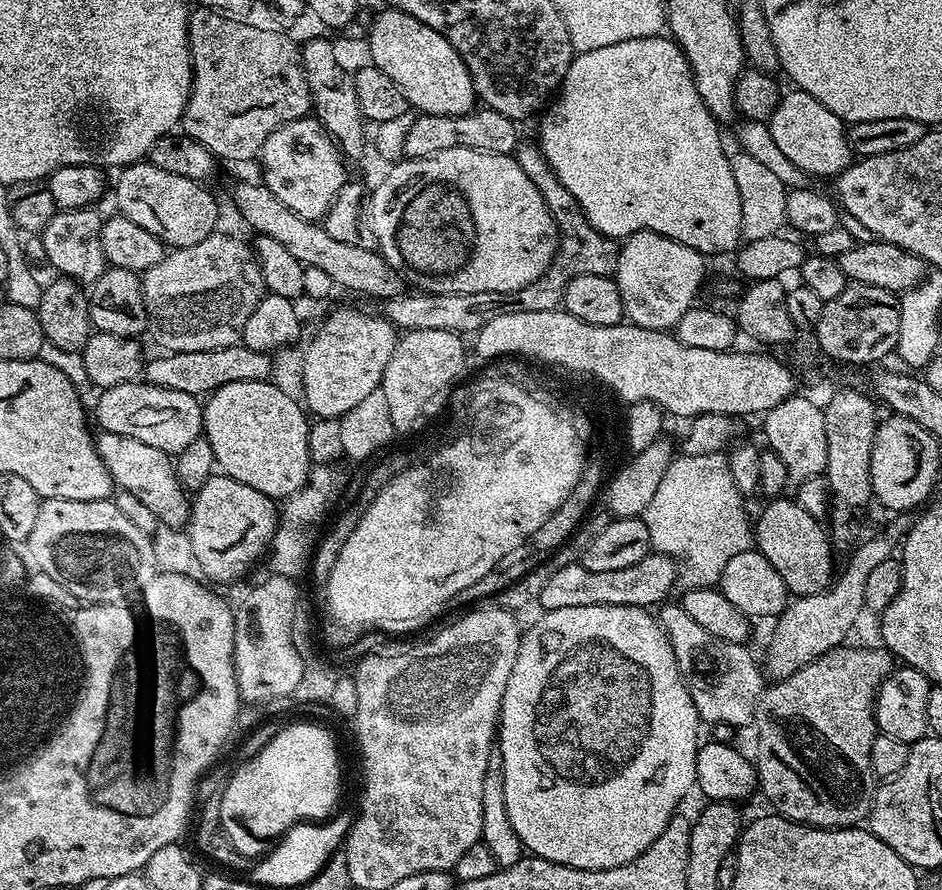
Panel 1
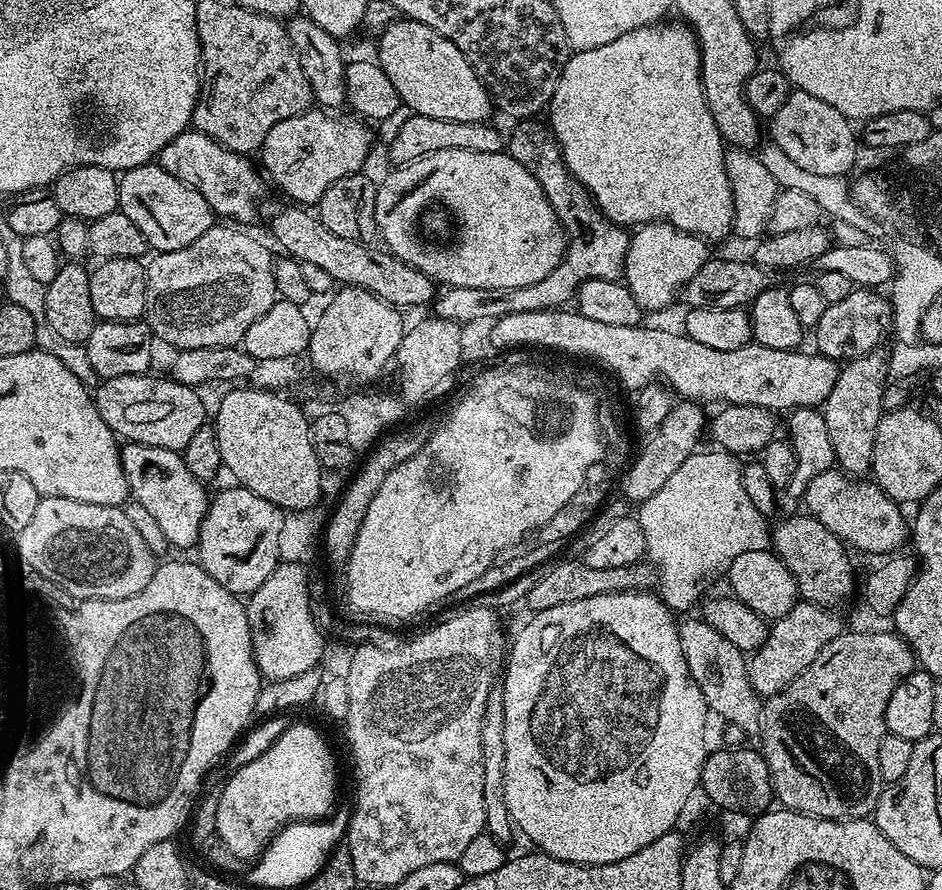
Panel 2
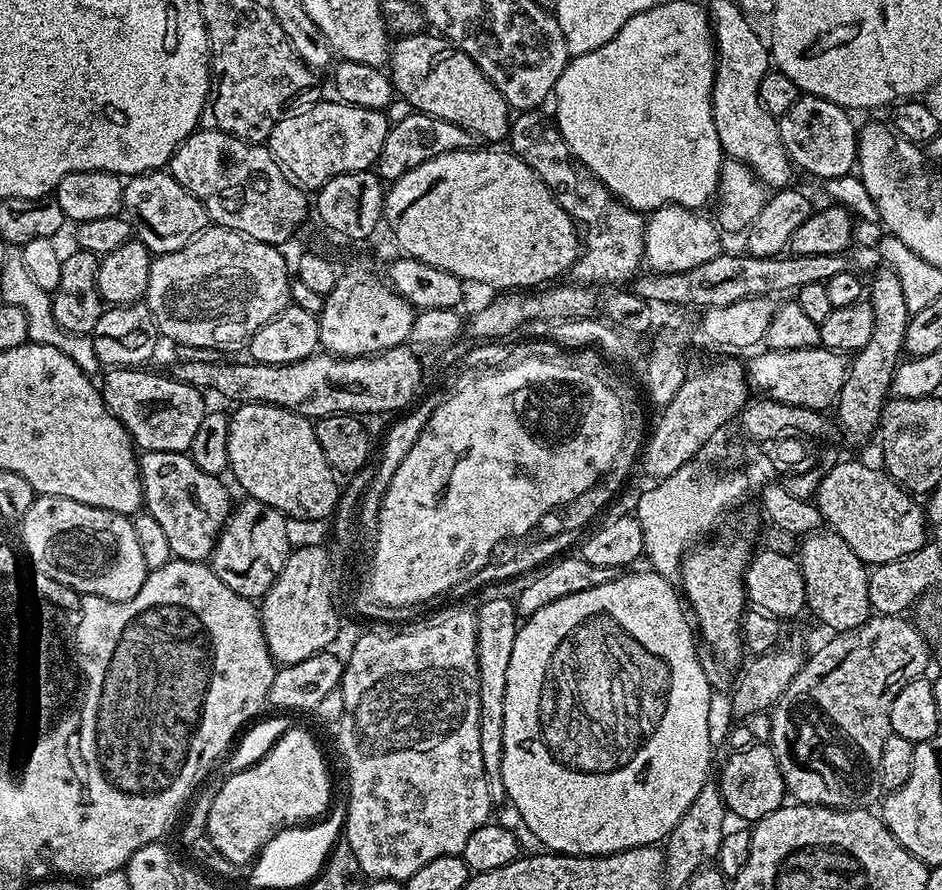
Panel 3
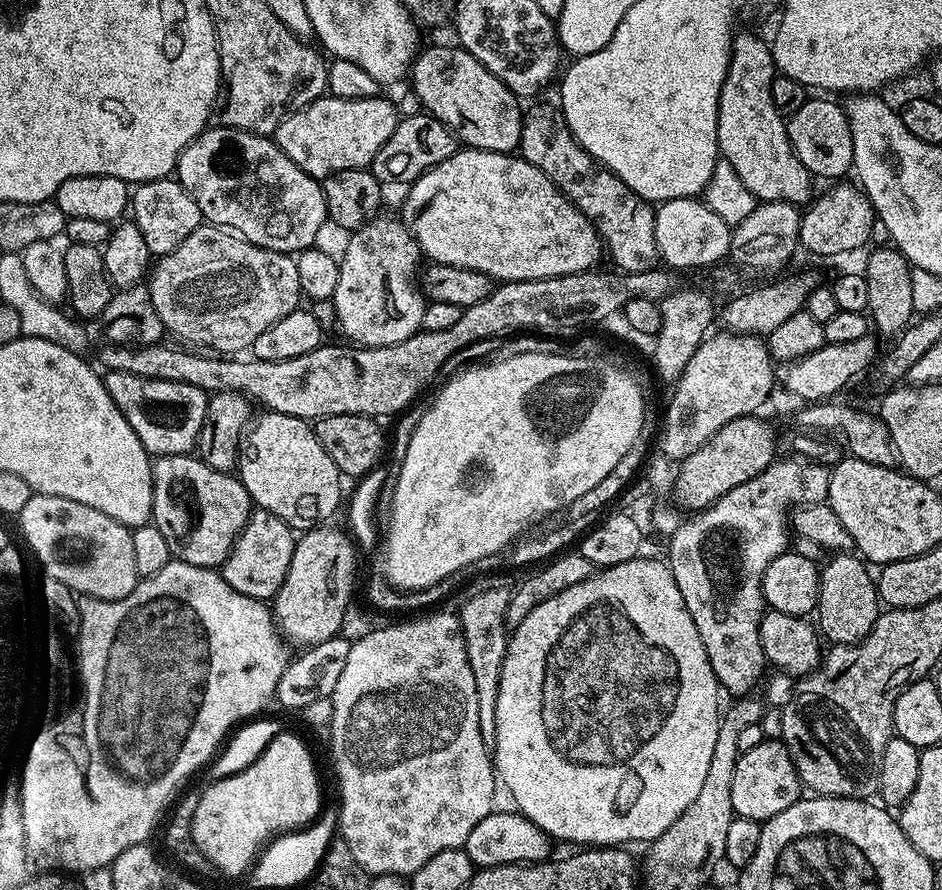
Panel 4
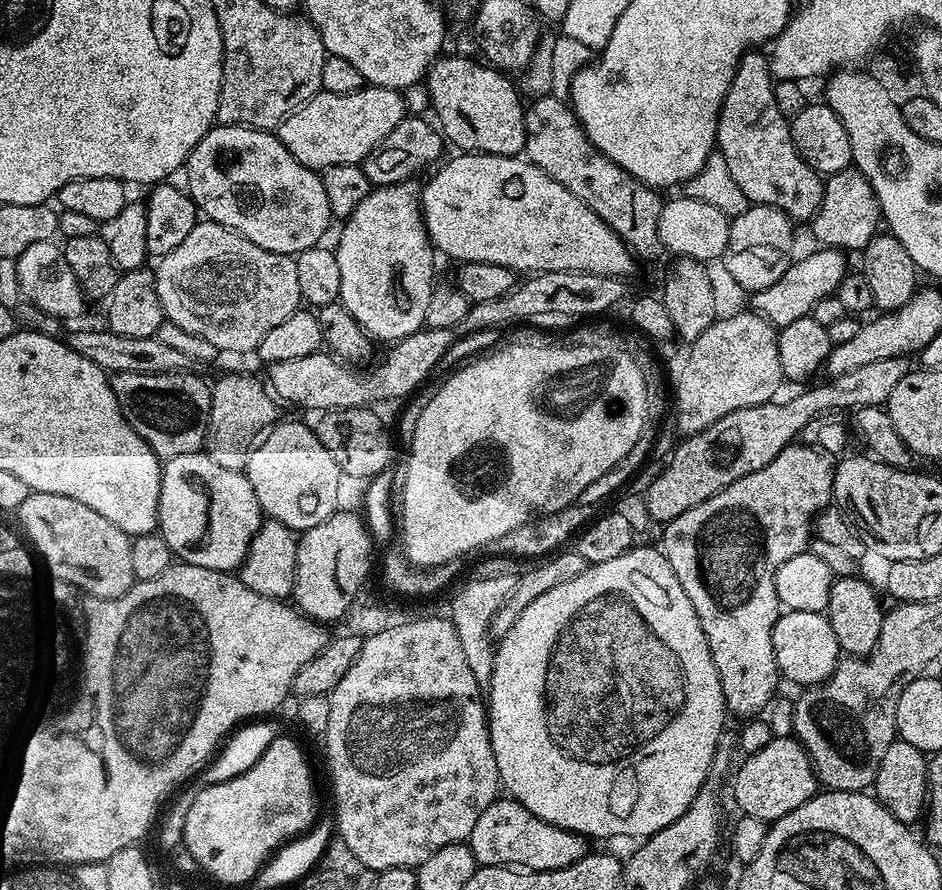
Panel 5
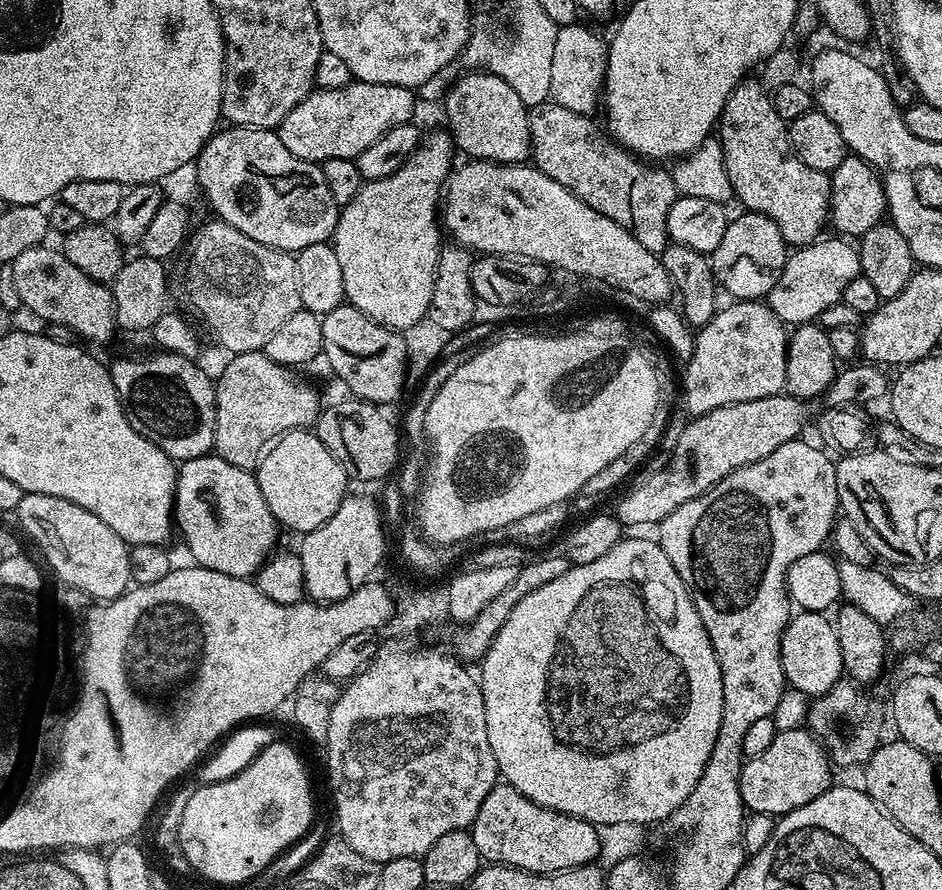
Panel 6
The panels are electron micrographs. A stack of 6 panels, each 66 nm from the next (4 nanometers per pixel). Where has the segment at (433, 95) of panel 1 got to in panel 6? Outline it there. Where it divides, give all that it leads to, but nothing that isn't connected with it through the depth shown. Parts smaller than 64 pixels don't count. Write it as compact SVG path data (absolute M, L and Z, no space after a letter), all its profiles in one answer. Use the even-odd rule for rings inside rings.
M468 70L453 82L443 101L444 116L448 119L447 131L452 133L452 142L457 149L465 152L465 157L472 160L492 160L495 164L523 164L529 159L532 151L530 142L529 109L514 94L511 86L506 86L502 78L483 70Z

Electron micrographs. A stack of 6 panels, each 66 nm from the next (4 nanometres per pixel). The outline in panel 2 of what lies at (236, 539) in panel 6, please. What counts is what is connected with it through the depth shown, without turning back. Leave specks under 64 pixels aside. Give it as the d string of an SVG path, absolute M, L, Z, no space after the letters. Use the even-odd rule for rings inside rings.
M125 443L120 449L122 470L126 474L131 499L138 501L157 520L162 534L166 534L169 545L175 548L197 547L200 527L208 512L209 493L204 493L205 485L186 466L183 455L174 450L158 446Z

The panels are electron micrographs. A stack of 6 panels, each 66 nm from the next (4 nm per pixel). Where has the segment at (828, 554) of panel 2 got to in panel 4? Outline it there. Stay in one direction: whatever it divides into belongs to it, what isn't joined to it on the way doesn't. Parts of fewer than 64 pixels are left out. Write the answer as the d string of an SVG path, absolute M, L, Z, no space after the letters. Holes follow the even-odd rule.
M832 554L820 568L820 589L816 599L814 616L820 619L819 631L825 641L832 644L857 644L880 617L882 605L869 565L856 554Z

